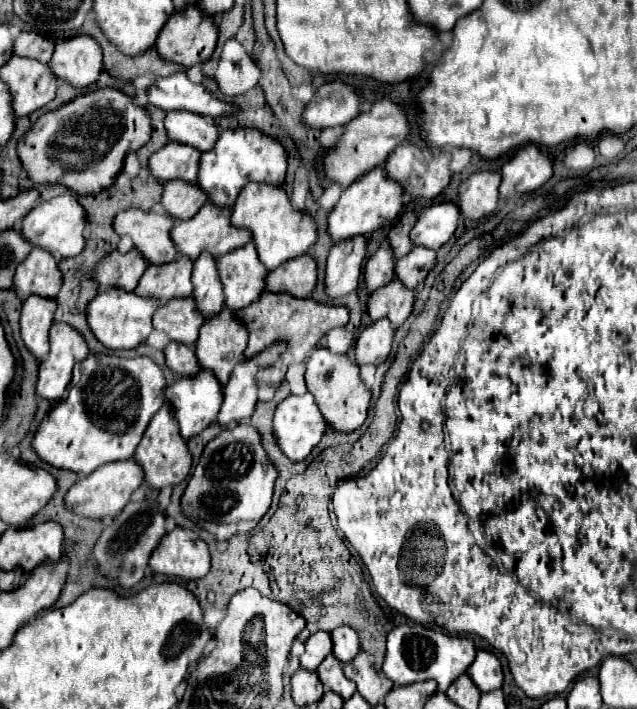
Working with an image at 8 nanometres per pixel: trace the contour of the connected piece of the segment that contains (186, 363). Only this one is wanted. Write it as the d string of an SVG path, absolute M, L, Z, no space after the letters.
M171 342L165 348L165 360L167 360L167 366L175 374L193 376L195 372L201 372L199 358L195 356L195 346L187 346L187 344L181 344L181 342Z

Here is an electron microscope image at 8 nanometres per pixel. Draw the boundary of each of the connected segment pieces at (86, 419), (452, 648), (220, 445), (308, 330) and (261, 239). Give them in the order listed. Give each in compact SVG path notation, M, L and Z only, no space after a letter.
M89 354L85 360L75 364L73 380L67 388L67 394L57 402L51 412L43 418L41 426L35 432L33 448L39 458L51 466L73 470L77 474L91 474L101 464L115 460L129 460L135 454L143 432L153 418L153 414L165 404L165 374L149 356L123 358L113 354Z
M403 624L395 626L387 636L387 656L383 662L383 674L395 682L395 686L405 686L411 682L437 680L439 690L445 692L447 684L455 680L455 676L467 672L477 656L475 642L467 636L449 636L441 630L427 628L423 624Z
M237 424L235 428L223 430L219 436L215 436L203 450L199 464L195 466L195 472L183 492L181 506L183 512L195 520L201 528L209 530L215 534L219 542L229 540L233 534L239 532L251 532L257 522L265 516L271 504L271 494L273 494L273 484L277 480L277 466L273 460L269 460L265 448L263 448L263 438L255 426L249 424Z
M287 292L263 294L261 300L257 300L255 304L249 304L237 314L247 324L247 330L249 330L249 344L247 344L245 356L253 356L255 352L261 352L267 344L273 344L275 340L287 340L287 352L283 352L283 356L271 368L259 372L259 382L273 382L273 384L279 384L285 378L289 364L303 362L331 328L345 326L349 322L347 306L321 304L311 298L295 298Z
M247 184L247 188L243 188L235 200L231 222L253 232L259 260L263 260L265 268L269 270L275 270L279 264L305 254L317 242L317 222L313 216L293 208L289 194L283 190L283 186L277 184Z

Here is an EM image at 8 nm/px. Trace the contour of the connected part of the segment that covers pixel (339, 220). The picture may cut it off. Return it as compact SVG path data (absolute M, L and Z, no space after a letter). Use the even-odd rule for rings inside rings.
M375 168L355 180L339 198L337 206L329 214L329 234L333 242L353 238L357 234L371 234L375 228L383 224L391 224L401 216L403 210L403 186L387 176L385 168Z

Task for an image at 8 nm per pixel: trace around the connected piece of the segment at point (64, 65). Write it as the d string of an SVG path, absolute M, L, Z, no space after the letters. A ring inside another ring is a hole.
M85 34L57 42L51 58L51 70L73 86L85 88L93 84L103 70L101 46Z

